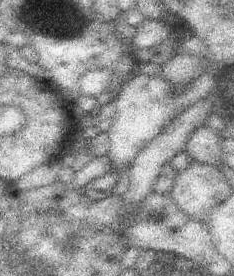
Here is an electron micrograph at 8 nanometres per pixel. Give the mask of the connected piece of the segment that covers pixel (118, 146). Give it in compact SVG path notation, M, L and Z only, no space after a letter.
M213 70L201 71L193 83L189 83L181 93L173 91L173 85L163 76L151 76L146 72L135 72L115 96L114 118L107 135L109 135L109 151L107 157L111 162L111 169L121 173L130 167L135 155L157 135L163 127L179 112L189 107L194 101L206 98L216 87Z

